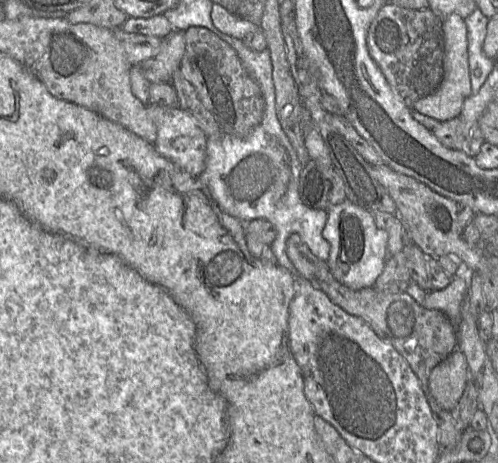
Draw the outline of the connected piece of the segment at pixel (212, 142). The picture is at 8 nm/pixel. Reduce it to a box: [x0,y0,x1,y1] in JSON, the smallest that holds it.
[198,31,331,276]

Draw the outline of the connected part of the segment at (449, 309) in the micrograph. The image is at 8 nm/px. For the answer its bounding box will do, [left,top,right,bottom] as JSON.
[423,276,467,328]

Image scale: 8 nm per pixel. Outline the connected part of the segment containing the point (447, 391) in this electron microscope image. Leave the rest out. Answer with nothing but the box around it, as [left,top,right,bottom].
[429,349,469,411]

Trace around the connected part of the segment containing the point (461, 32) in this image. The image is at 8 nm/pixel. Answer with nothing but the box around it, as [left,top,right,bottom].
[411,15,471,122]

